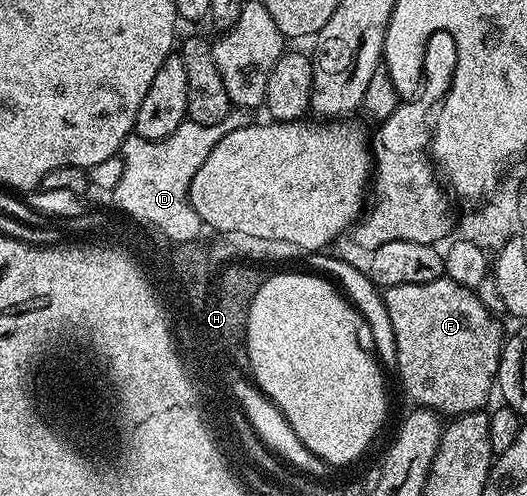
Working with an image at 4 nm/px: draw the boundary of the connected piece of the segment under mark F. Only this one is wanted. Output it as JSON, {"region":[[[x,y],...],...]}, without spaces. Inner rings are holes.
{"region":[[[441,278],[437,281],[429,281],[421,285],[393,285],[386,288],[382,292],[385,303],[385,308],[389,311],[389,318],[393,323],[393,332],[396,337],[396,361],[398,363],[397,373],[399,379],[403,382],[403,387],[407,390],[407,395],[412,399],[412,404],[418,405],[420,408],[433,411],[443,417],[454,417],[457,415],[464,415],[470,411],[478,411],[486,408],[488,405],[487,398],[493,395],[493,388],[497,383],[497,376],[499,374],[499,362],[501,361],[501,353],[503,352],[503,345],[505,342],[505,330],[498,323],[496,316],[492,314],[489,308],[478,300],[476,292],[465,285],[457,285],[457,281],[449,278]]]}

